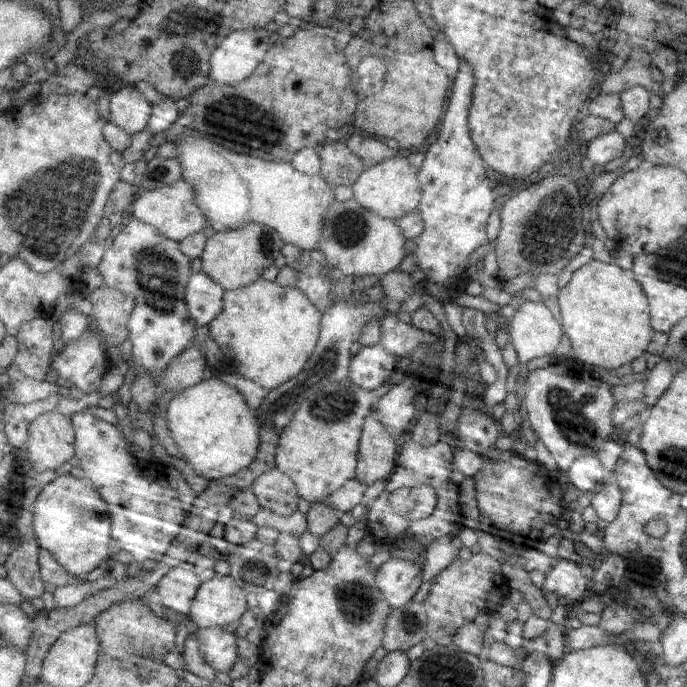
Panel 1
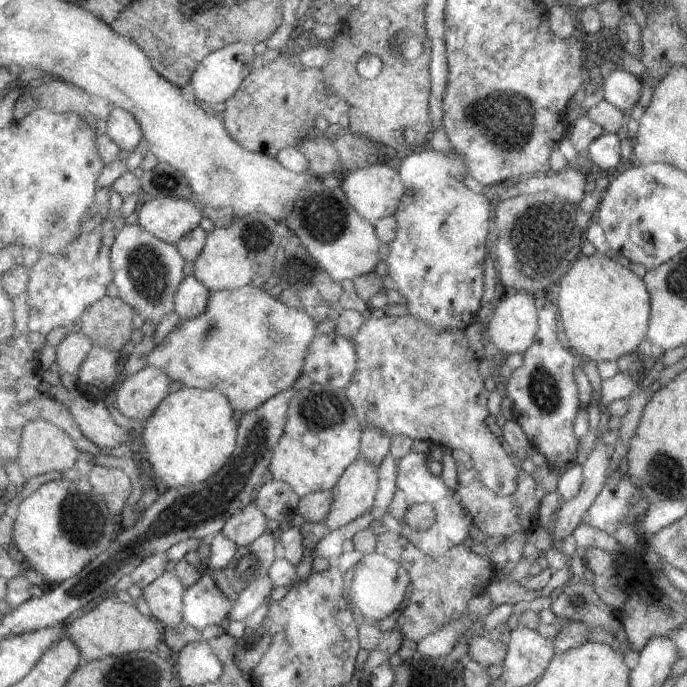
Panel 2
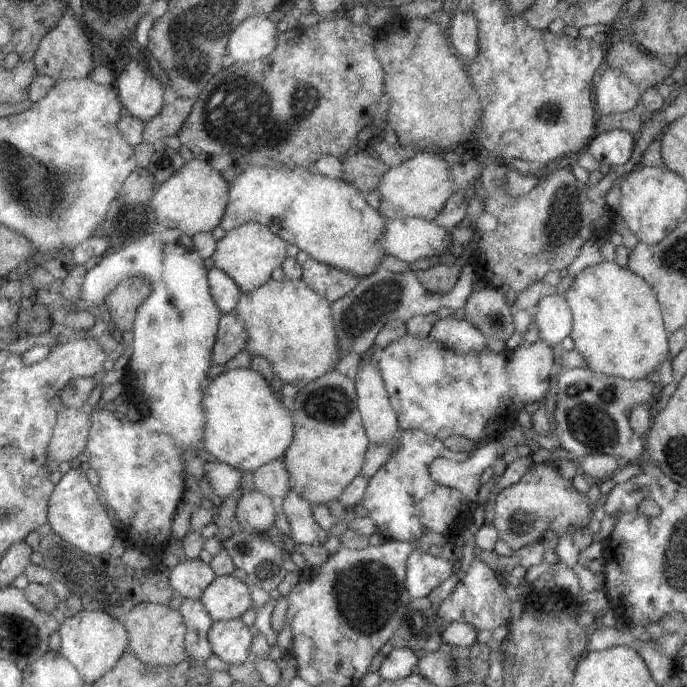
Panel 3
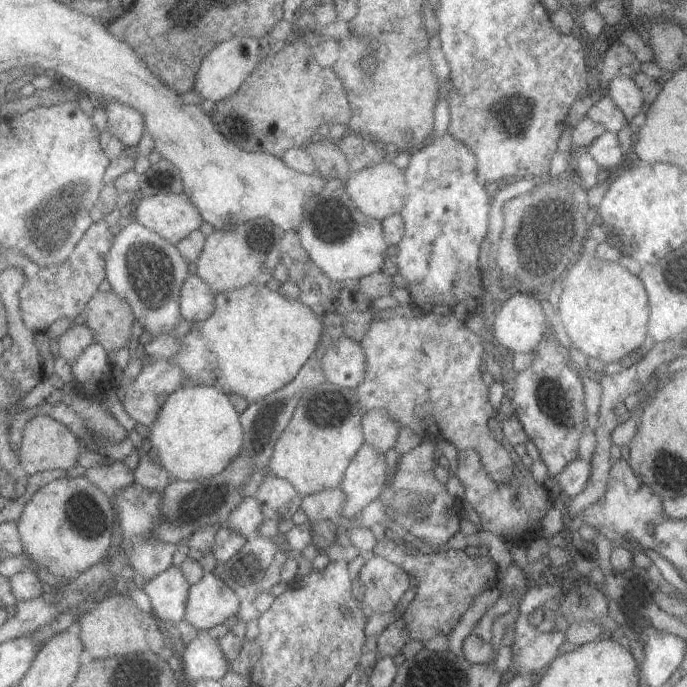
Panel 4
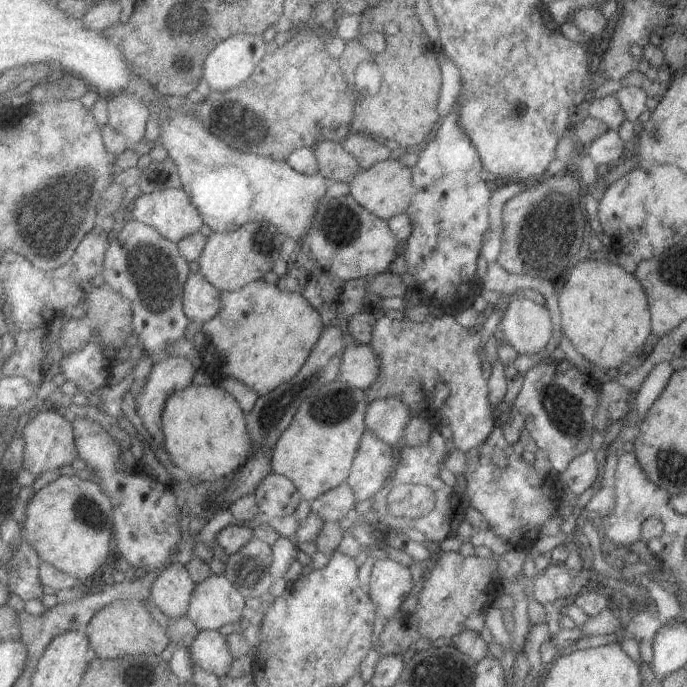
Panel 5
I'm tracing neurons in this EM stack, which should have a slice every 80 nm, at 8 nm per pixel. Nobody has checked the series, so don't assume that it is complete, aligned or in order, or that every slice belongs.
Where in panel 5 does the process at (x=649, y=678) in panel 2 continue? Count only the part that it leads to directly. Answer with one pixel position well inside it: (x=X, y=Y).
(x=671, y=647)

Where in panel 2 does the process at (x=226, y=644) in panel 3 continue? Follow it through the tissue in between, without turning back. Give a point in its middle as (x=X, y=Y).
(x=197, y=665)

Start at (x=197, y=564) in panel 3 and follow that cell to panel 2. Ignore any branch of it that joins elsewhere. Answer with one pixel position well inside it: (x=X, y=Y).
(x=166, y=598)

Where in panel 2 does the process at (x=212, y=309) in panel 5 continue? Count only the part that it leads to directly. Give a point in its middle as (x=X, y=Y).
(x=193, y=299)

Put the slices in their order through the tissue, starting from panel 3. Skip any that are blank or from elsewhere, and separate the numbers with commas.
3, 1, 5, 4, 2

